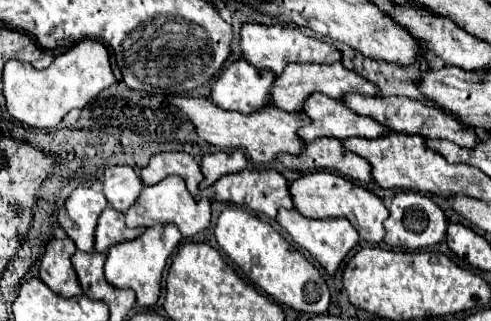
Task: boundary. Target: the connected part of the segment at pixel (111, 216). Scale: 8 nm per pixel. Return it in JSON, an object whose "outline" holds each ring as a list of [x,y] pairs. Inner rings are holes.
{"outline":[[[106,208],[100,218],[98,218],[98,226],[96,226],[96,240],[94,240],[94,248],[98,252],[106,252],[110,246],[118,244],[118,242],[126,242],[132,240],[136,236],[142,234],[142,228],[126,228],[124,224],[124,214],[116,212],[112,208]]]}

